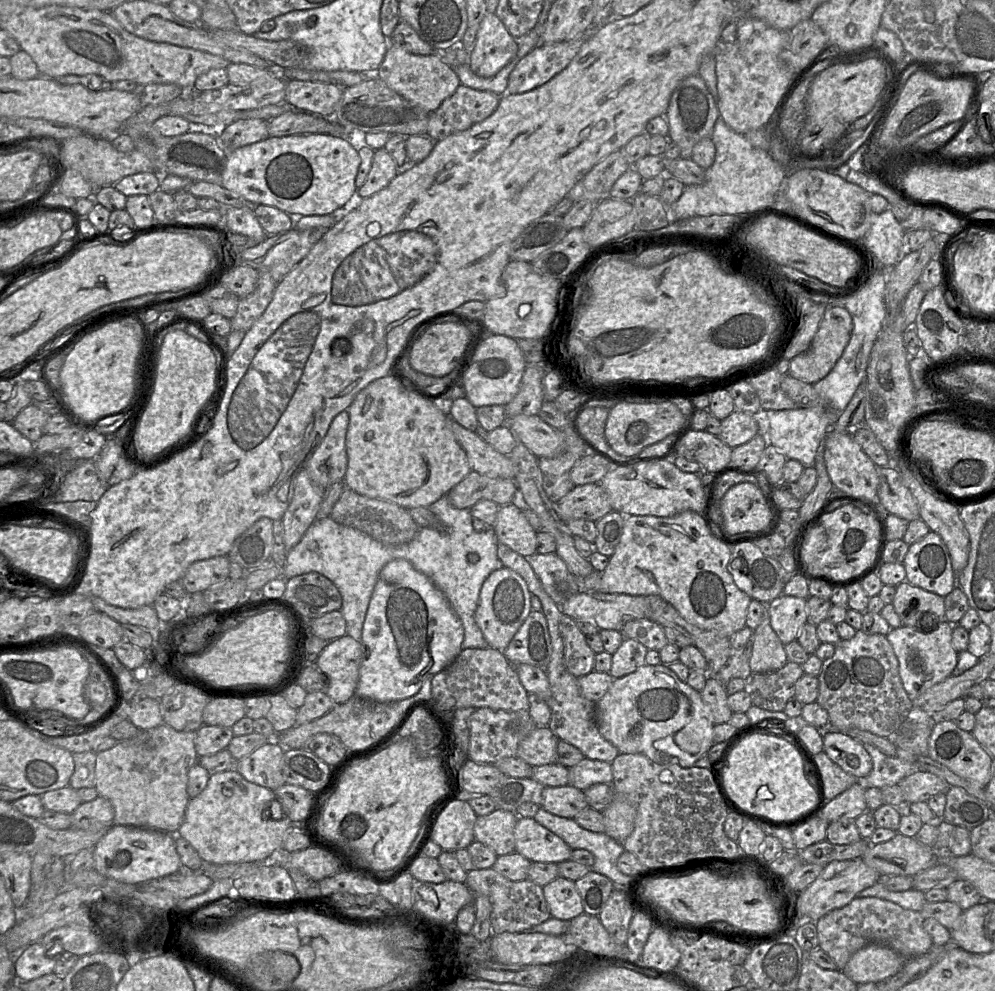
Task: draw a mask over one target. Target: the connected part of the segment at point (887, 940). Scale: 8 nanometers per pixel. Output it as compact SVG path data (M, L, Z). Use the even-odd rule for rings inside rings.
M855 897L842 908L834 909L815 924L819 948L836 963L838 970L846 966L850 957L869 944L885 945L905 959L927 953L934 945L923 927L924 918L919 911L905 909L898 904L876 897Z

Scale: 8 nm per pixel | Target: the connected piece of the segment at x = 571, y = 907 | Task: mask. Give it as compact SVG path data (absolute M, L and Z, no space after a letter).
M557 877L542 888L551 917L570 921L584 913L575 882Z

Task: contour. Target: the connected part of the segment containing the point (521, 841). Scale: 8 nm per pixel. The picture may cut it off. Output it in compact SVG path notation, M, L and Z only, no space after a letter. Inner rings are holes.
M518 817L514 837L515 851L530 862L558 864L570 860L572 849L534 818Z

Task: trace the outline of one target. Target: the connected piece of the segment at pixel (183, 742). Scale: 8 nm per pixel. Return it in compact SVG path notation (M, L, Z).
M162 723L158 727L139 731L132 739L119 741L113 748L97 753L95 765L96 790L108 799L115 810L114 825L152 829L176 834L184 821L190 801L187 794L188 772L196 763L195 731L177 731Z

